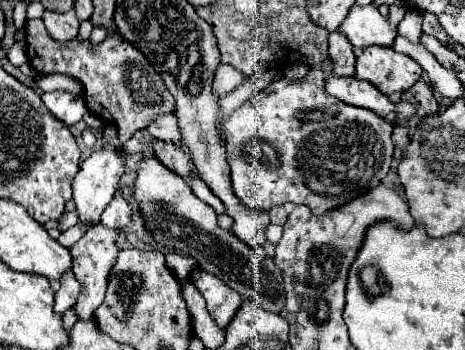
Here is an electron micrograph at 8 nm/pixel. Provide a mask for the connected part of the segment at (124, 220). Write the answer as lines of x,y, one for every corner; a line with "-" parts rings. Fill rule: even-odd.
117,194
101,214
101,222
107,228
127,228
127,224
131,222
131,214
133,214
131,204
121,194

